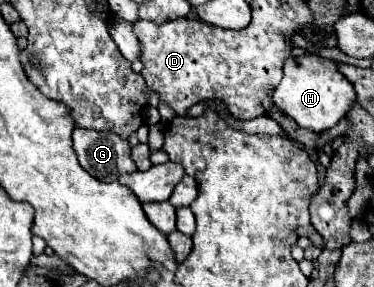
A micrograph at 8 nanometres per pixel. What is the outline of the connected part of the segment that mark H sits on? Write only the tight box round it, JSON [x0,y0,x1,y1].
[274,54,354,134]

